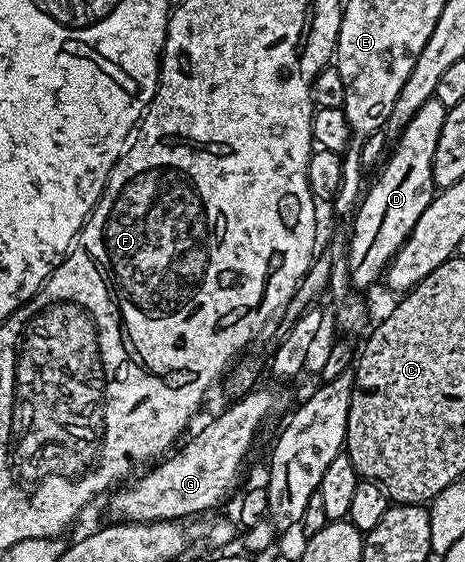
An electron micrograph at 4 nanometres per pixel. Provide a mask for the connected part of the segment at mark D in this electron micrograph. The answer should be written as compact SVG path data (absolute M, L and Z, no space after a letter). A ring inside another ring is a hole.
M439 100L424 102L424 106L412 114L404 130L397 133L398 145L395 146L394 153L392 148L385 157L378 181L371 188L369 185L365 189L352 217L354 233L348 239L346 254L350 283L355 289L366 290L369 284L374 284L377 280L379 283L383 279L390 259L410 236L412 226L416 226L416 218L424 214L434 199L436 189L432 178L432 154L436 154L436 141L440 139L440 130L444 130L447 111Z

